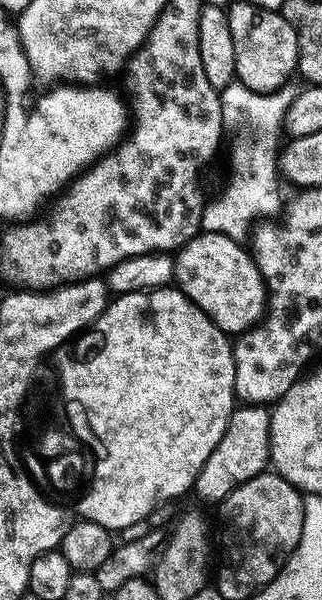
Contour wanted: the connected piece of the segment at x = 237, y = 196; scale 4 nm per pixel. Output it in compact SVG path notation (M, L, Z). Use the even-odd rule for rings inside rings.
M235 80L219 91L223 127L230 129L242 126L255 132L250 142L233 152L230 160L230 180L221 196L203 207L201 224L204 232L216 232L242 242L249 237L254 222L262 218L266 219L260 221L272 220L270 218L276 218L283 211L284 197L280 194L278 155L288 108L300 92L299 85L295 84L289 82L272 93L258 93L253 92L243 82Z

